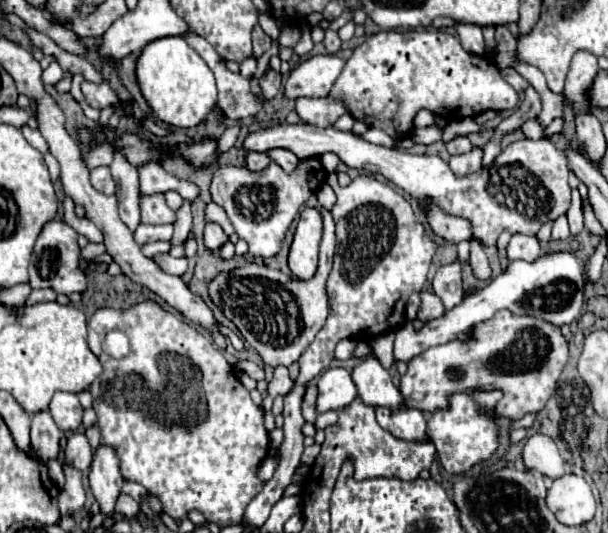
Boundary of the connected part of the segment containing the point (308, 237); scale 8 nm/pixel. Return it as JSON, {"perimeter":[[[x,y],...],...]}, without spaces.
{"perimeter":[[[304,209],[294,233],[288,255],[290,271],[298,279],[312,279],[318,267],[318,245],[322,239],[322,215],[316,209]]]}

